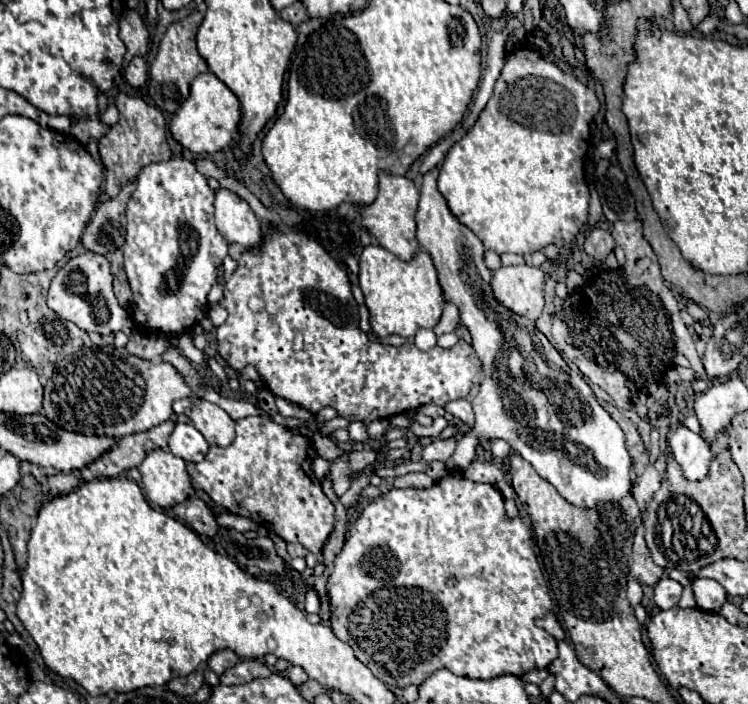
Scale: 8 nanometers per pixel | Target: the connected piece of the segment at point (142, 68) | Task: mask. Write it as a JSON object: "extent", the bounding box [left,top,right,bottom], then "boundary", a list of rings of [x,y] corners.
{"extent":[124,57,148,87],"boundary":[[[134,57],[128,67],[124,69],[124,79],[132,85],[132,87],[140,87],[146,83],[148,79],[148,69],[146,69],[146,63],[142,57]]]}

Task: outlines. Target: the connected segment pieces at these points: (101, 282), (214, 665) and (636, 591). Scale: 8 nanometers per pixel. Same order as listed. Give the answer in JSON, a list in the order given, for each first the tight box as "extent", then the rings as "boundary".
[{"extent":[48,251,134,333],"boundary":[[[86,251],[84,255],[72,257],[52,279],[50,291],[48,291],[48,307],[58,313],[60,319],[68,319],[76,323],[84,331],[96,331],[96,333],[132,333],[134,323],[130,315],[126,313],[124,307],[120,307],[118,299],[114,297],[112,291],[112,273],[110,273],[110,263],[104,255]]]},{"extent":[208,649,238,675],"boundary":[[[220,649],[220,651],[212,653],[210,659],[208,659],[208,667],[210,667],[216,675],[222,675],[226,669],[234,667],[236,663],[238,663],[238,655],[232,653],[230,649]]]},{"extent":[628,579,642,607],"boundary":[[[634,579],[628,581],[628,601],[630,601],[632,607],[640,605],[640,601],[642,601],[642,587],[640,587],[640,583],[634,581]]]}]

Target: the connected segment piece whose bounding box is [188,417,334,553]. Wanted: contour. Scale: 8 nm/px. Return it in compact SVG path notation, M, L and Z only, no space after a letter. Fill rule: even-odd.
M244 417L236 421L236 439L232 445L212 445L202 463L188 463L188 473L194 489L206 491L230 513L248 517L268 531L276 531L284 541L304 545L310 553L322 553L334 531L334 505L312 473L314 455L312 443L288 427L264 417ZM272 437L280 441L274 451Z

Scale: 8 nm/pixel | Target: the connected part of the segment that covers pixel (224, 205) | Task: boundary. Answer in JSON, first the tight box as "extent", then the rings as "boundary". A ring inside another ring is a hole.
{"extent":[216,189,262,249],"boundary":[[[228,189],[216,191],[216,225],[228,243],[254,249],[262,243],[262,227],[250,205]]]}

